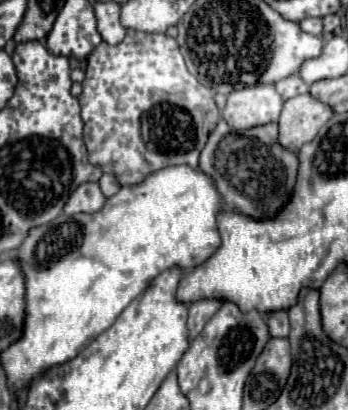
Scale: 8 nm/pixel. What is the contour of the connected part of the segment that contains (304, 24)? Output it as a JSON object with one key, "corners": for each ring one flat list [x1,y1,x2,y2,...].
{"corners":[[309,17,301,21,301,29,305,29,305,33,313,33,313,35,321,35,323,33,323,19,321,17]]}

